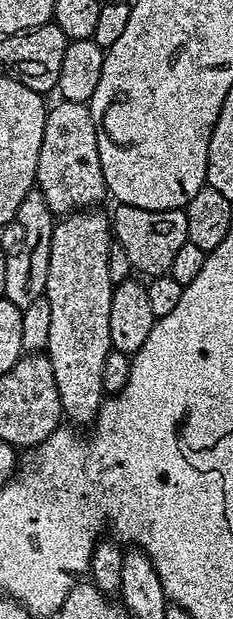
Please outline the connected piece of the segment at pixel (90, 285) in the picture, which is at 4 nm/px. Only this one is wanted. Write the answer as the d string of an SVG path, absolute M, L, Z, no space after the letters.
M89 209L87 211L75 211L73 215L65 215L59 220L58 225L53 226L52 240L50 241L50 269L46 273L46 289L44 298L50 301L50 337L46 354L50 365L54 365L54 382L58 385L58 397L60 398L60 410L65 420L73 424L91 424L95 420L96 414L100 412L100 404L106 398L106 392L102 383L102 369L106 365L106 357L112 349L110 341L110 301L112 300L113 283L110 281L110 249L114 242L110 219L107 214L103 215L100 209Z

